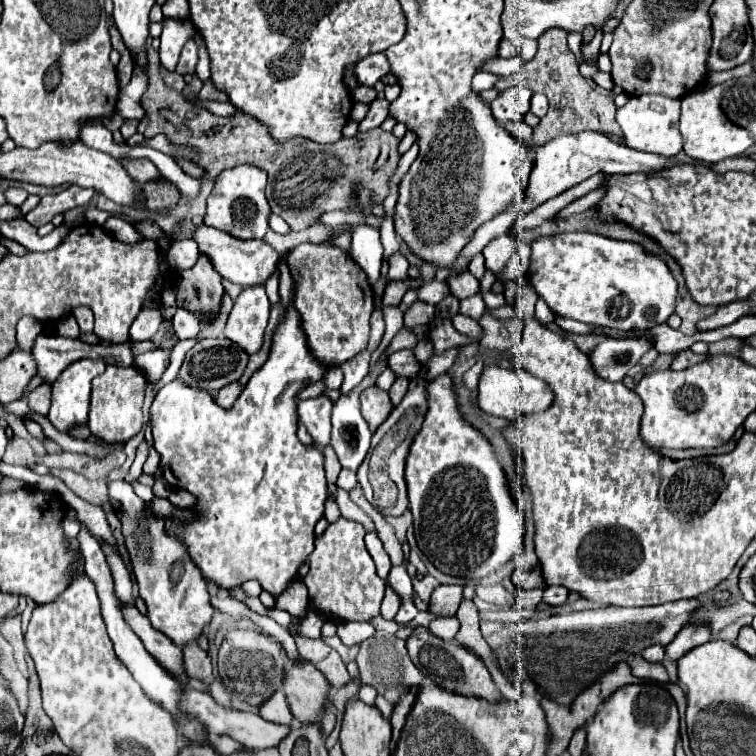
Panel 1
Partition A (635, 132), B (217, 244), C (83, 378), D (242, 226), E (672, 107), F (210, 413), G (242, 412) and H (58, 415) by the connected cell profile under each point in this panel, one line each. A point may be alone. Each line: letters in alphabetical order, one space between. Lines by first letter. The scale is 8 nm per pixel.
A E
B
C H
D
F G

